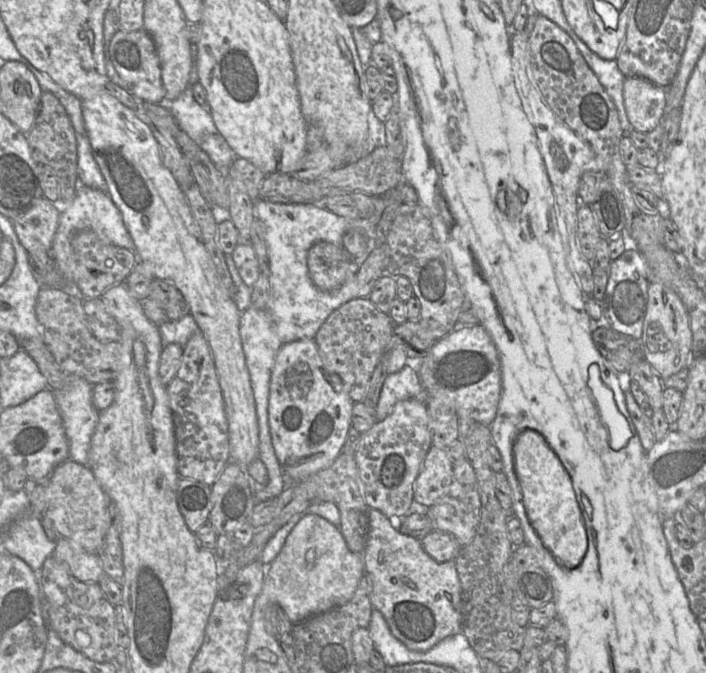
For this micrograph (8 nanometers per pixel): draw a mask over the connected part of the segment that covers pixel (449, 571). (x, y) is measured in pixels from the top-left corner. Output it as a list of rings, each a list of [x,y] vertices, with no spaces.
[[[370,508],[368,517],[369,529],[362,555],[371,582],[370,601],[382,613],[392,634],[408,649],[425,652],[446,637],[461,632],[461,584],[455,560],[436,562],[425,552],[420,540],[399,531],[400,521],[391,521],[377,509]]]

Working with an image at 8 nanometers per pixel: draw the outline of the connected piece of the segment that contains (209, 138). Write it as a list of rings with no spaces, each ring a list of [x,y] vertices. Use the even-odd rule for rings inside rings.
[[[191,43],[190,49],[192,66],[188,86],[175,100],[167,101],[166,98],[164,98],[163,101],[158,104],[168,108],[175,117],[180,129],[185,131],[189,137],[208,154],[217,168],[227,170],[237,156],[215,126],[211,113],[199,105],[193,96],[192,86],[200,82],[198,75],[198,43]]]

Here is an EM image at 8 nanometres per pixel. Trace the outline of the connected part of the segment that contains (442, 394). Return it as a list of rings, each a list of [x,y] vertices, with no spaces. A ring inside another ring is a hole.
[[[481,324],[471,327],[457,326],[436,341],[423,358],[412,359],[406,355],[406,364],[418,373],[427,394],[449,404],[459,418],[471,418],[486,426],[491,425],[501,396],[501,365],[496,346]]]

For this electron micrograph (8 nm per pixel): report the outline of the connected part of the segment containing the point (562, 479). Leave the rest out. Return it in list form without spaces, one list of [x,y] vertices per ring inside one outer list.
[[[525,429],[518,435],[513,447],[513,457],[521,503],[524,501],[531,521],[527,519],[529,528],[533,525],[543,545],[562,567],[577,567],[586,554],[588,538],[567,470],[545,438],[533,429]]]

